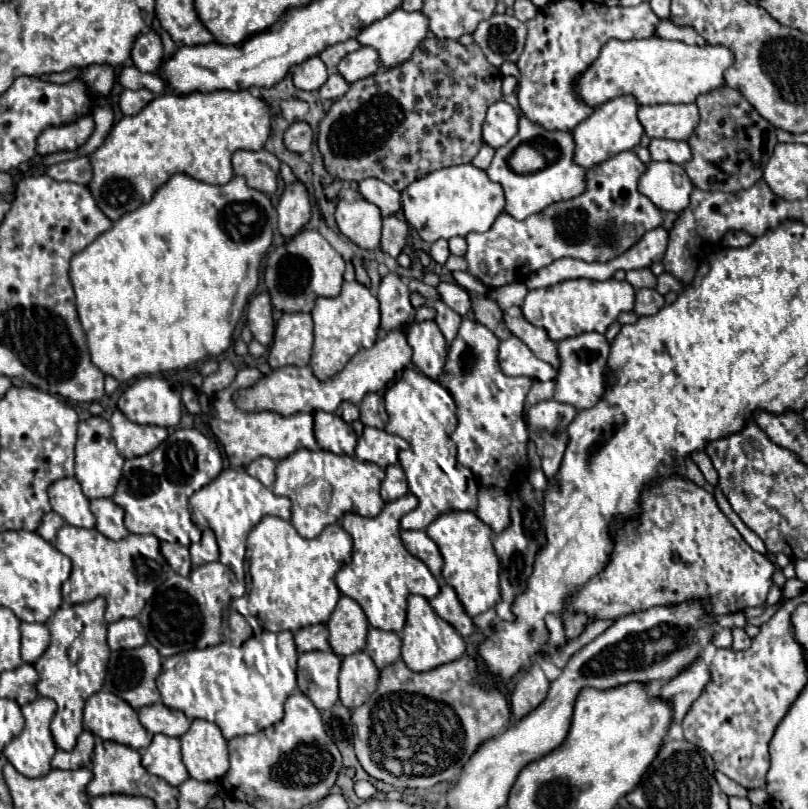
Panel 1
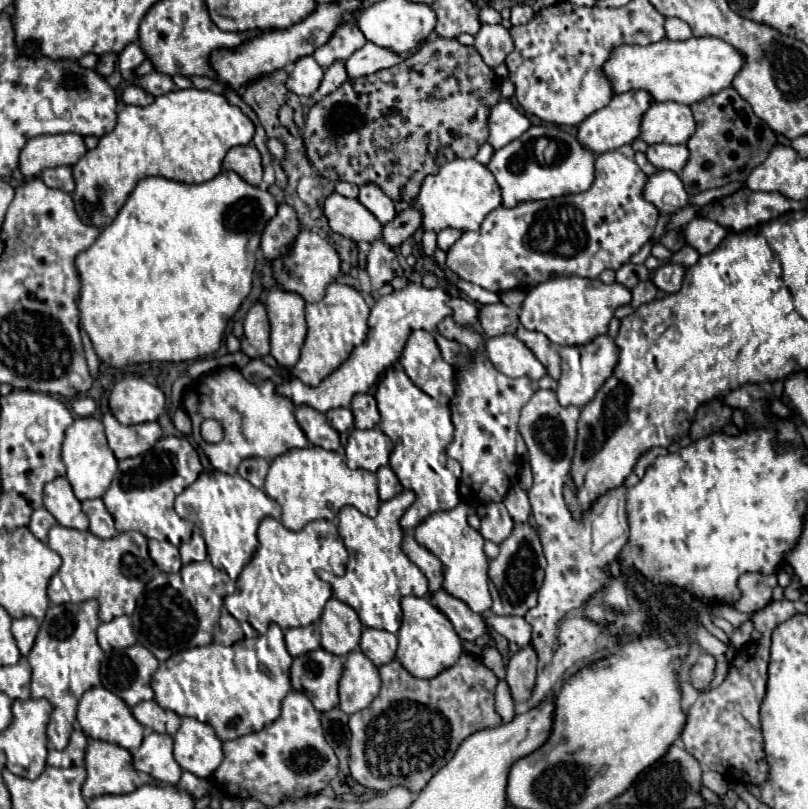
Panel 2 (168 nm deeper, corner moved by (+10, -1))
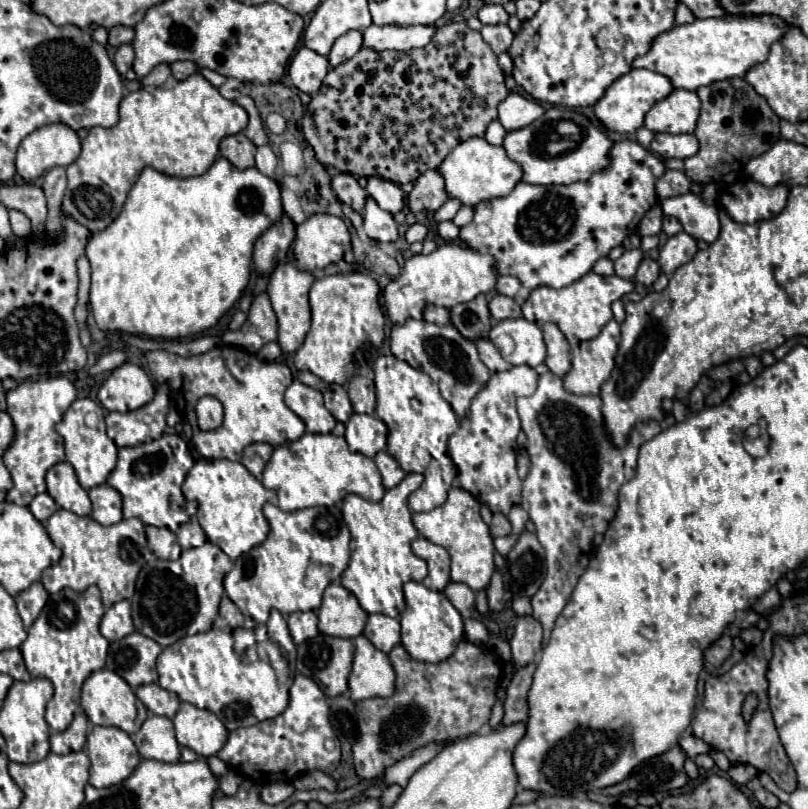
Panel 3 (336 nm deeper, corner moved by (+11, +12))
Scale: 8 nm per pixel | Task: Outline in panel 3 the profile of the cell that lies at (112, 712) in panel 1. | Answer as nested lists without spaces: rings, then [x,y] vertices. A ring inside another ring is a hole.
[[[107,668],[93,672],[85,682],[83,682],[83,692],[81,692],[81,706],[87,714],[87,718],[93,724],[101,726],[117,726],[125,730],[127,734],[135,734],[145,718],[145,710],[139,704],[139,698],[135,696],[133,688],[117,674]]]

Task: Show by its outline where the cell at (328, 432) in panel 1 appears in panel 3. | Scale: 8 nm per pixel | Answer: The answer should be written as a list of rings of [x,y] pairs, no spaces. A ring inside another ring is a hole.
[[[295,380],[285,392],[285,404],[303,420],[307,432],[329,434],[335,426],[335,418],[323,406],[323,394],[311,386]]]

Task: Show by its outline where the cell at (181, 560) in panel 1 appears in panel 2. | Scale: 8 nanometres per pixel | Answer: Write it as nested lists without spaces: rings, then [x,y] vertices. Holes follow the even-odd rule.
[[[152,539],[152,541],[148,541],[148,547],[150,547],[150,557],[154,559],[154,563],[160,571],[164,571],[164,573],[178,573],[180,571],[180,567],[182,567],[180,553],[172,543]]]

